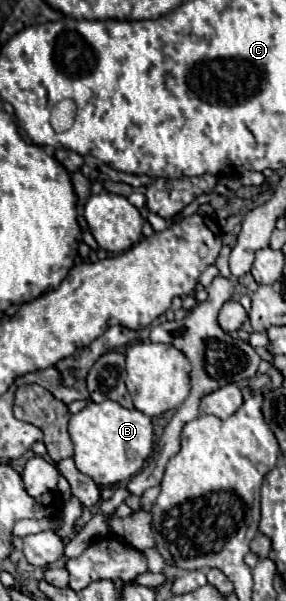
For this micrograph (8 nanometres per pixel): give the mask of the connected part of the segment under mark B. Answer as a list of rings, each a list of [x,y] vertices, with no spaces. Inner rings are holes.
[[[113,400],[101,404],[91,402],[69,420],[69,434],[75,446],[73,460],[77,470],[87,474],[95,484],[119,484],[135,476],[153,452],[153,424],[151,418],[139,410],[127,410]]]

